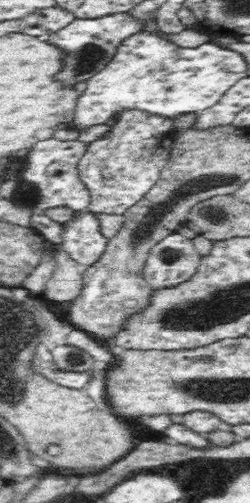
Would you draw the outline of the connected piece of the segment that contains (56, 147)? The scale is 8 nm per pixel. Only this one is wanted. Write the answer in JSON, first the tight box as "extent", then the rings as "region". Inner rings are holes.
{"extent":[22,140,90,245],"region":[[[42,140],[36,142],[36,146],[30,150],[28,154],[28,162],[26,168],[22,170],[24,182],[22,190],[28,190],[34,186],[38,188],[41,197],[39,203],[34,206],[32,212],[32,228],[36,228],[36,232],[44,238],[44,241],[49,244],[61,245],[64,234],[64,225],[50,220],[46,216],[46,210],[56,208],[56,206],[68,206],[73,211],[83,212],[88,209],[90,202],[90,190],[86,183],[81,179],[79,164],[86,151],[90,150],[90,144],[82,140]]]}

